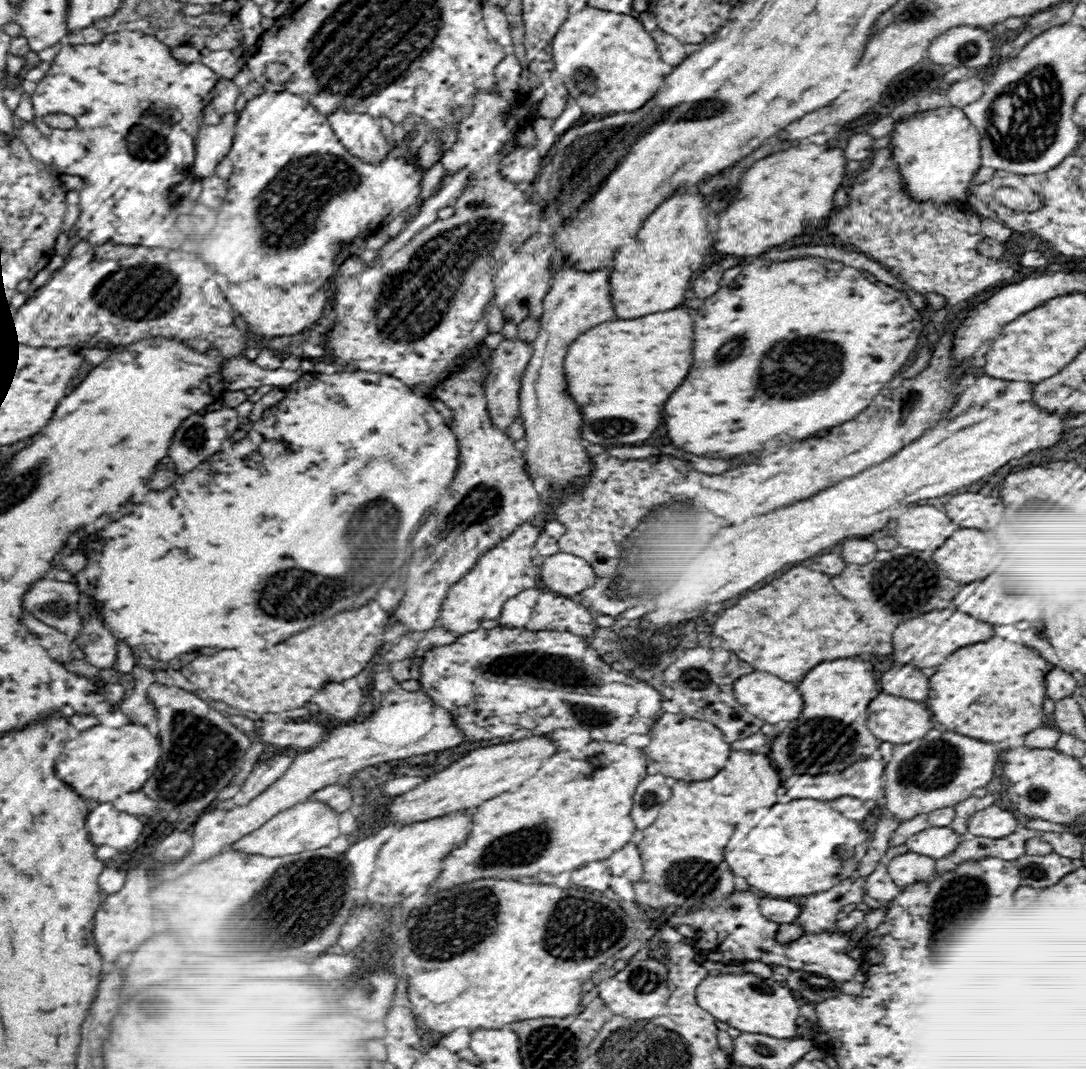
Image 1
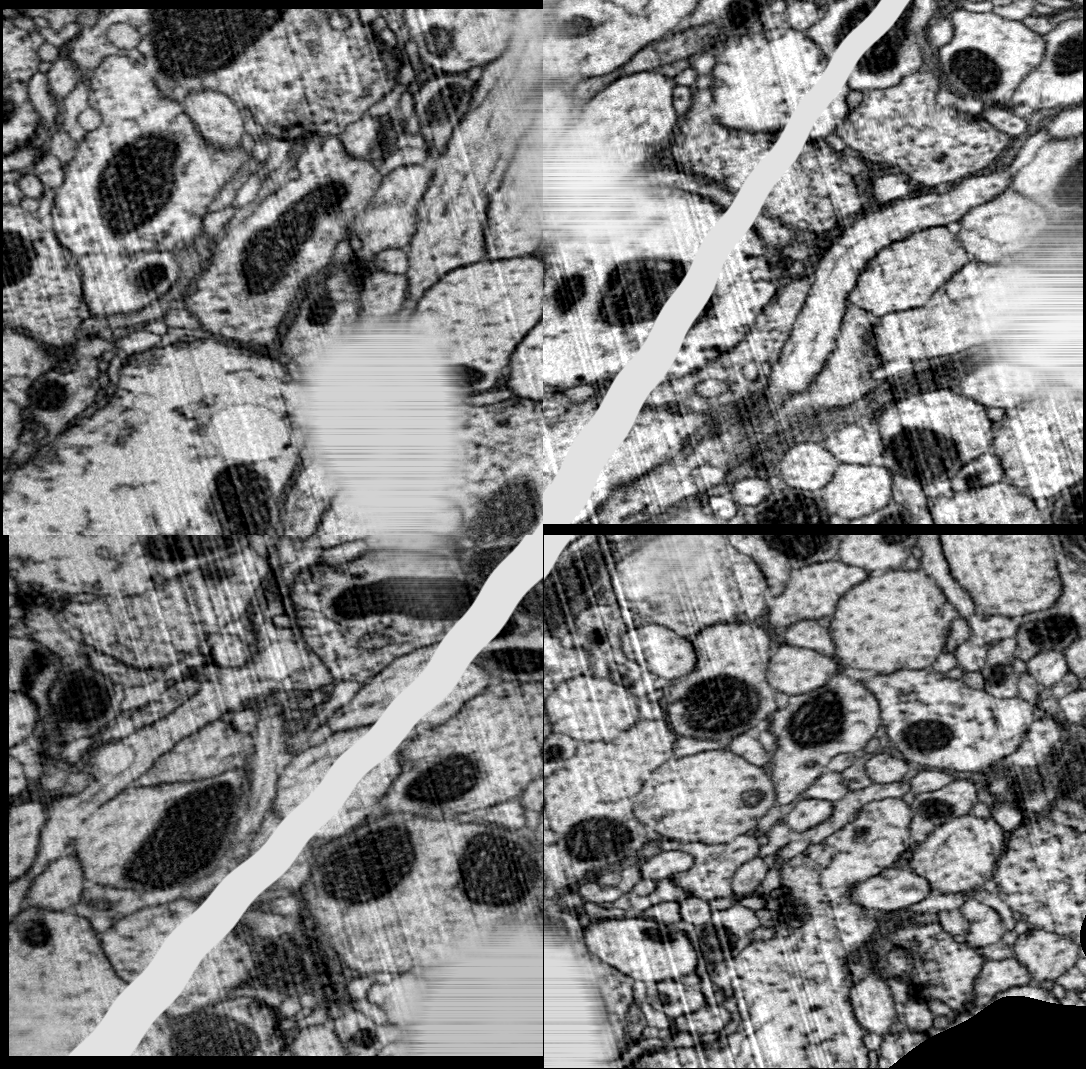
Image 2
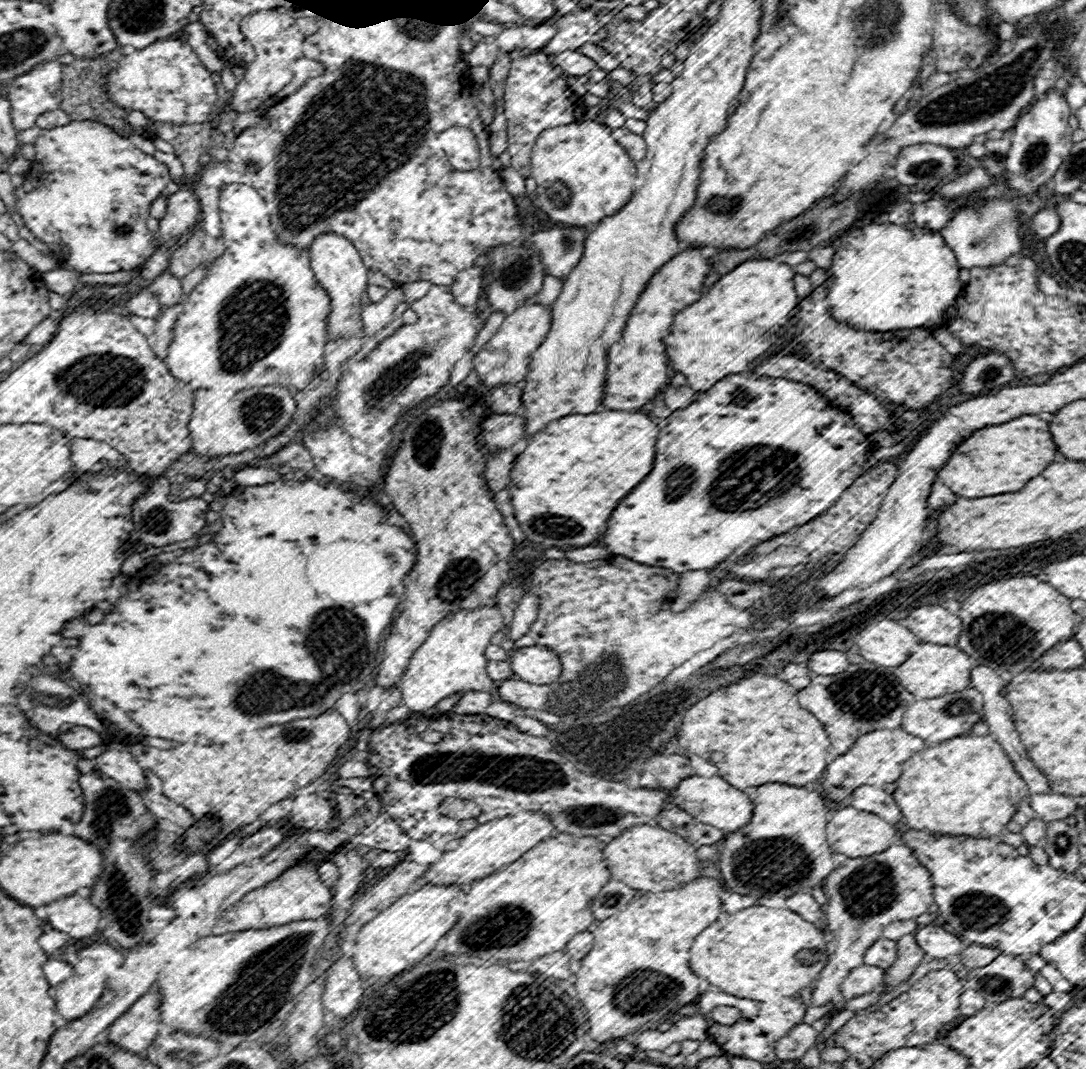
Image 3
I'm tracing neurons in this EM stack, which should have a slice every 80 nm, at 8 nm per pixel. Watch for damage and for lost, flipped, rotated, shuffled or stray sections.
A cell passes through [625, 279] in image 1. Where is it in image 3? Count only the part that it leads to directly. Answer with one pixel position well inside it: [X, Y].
[638, 367]

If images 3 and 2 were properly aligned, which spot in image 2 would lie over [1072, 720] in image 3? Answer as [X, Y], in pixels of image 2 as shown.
[1001, 541]

